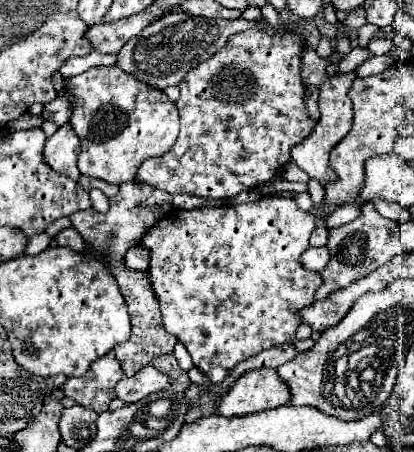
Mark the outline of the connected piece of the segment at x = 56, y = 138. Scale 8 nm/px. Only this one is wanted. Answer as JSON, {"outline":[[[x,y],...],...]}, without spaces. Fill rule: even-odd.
{"outline":[[[68,124],[60,126],[46,140],[44,152],[46,152],[48,164],[50,164],[50,160],[52,160],[52,166],[56,164],[56,172],[66,174],[66,176],[70,176],[74,181],[79,179],[81,174],[77,167],[77,159],[80,152],[80,140],[76,140],[76,132],[72,132],[72,128],[68,128]],[[66,156],[68,156],[68,164],[66,164]]]}

